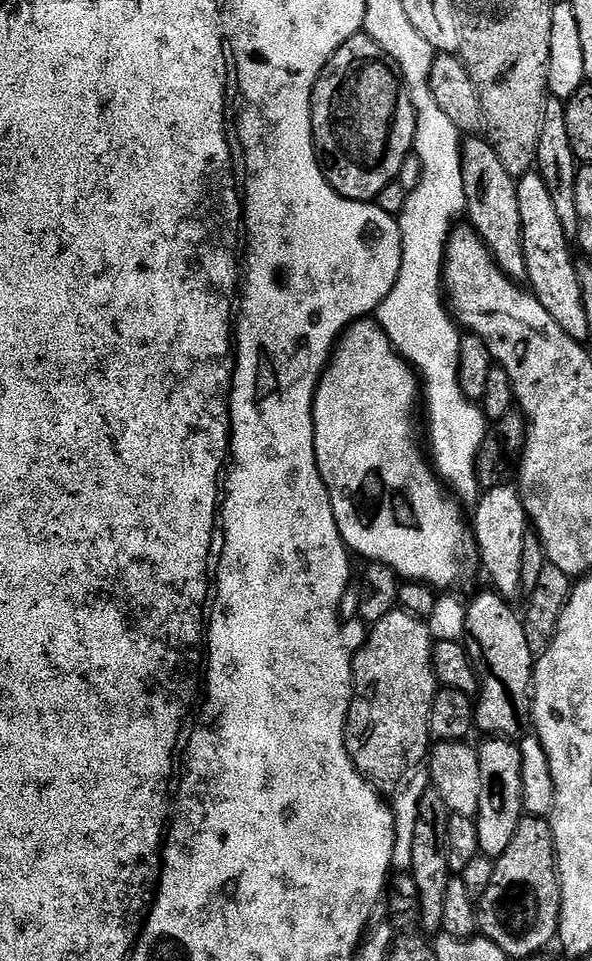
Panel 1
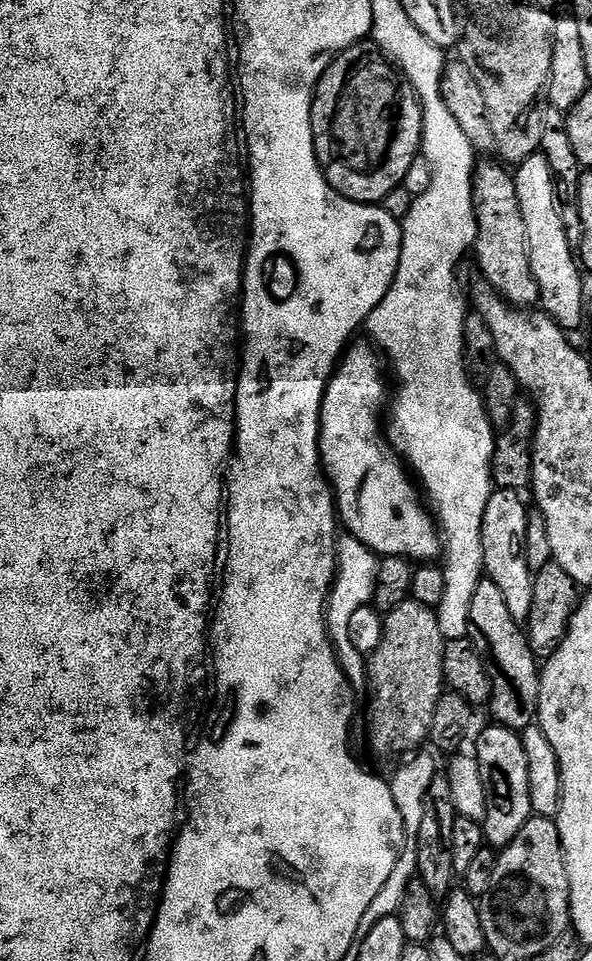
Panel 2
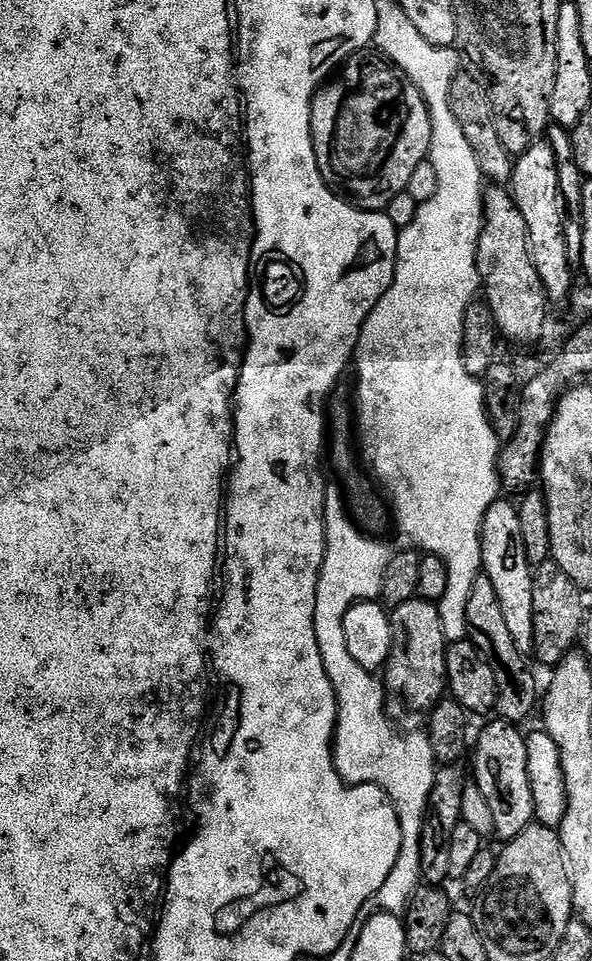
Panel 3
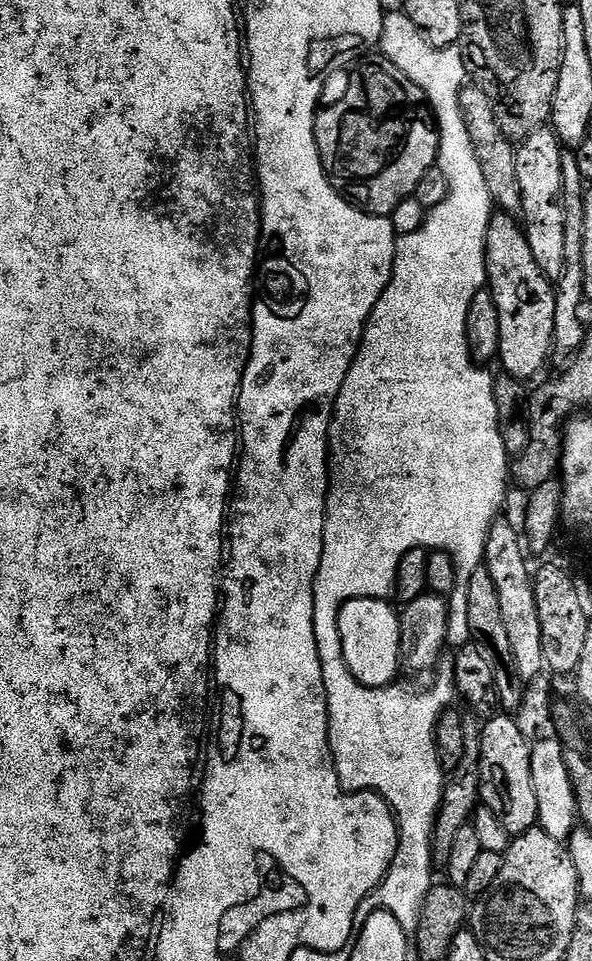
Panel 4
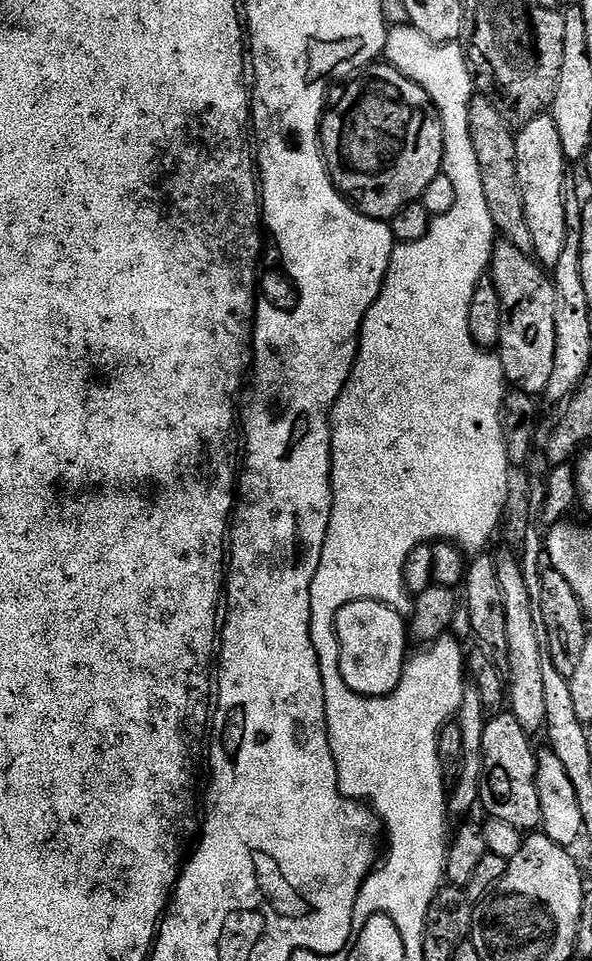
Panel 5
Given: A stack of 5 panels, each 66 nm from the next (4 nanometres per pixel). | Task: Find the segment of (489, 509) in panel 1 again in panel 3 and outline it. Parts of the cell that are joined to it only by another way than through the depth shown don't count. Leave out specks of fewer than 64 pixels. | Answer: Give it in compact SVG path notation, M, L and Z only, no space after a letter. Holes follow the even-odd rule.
M497 498L495 502L490 506L490 510L486 510L486 518L482 522L482 564L483 564L483 575L490 578L490 582L494 582L494 591L498 593L498 606L502 606L502 615L506 626L510 630L510 638L514 638L514 646L518 646L518 650L522 653L528 654L535 649L534 644L534 586L532 585L532 573L534 571L534 565L526 558L526 542L522 542L522 526L518 522L518 507L515 503L511 504L510 501L504 500L508 498Z

